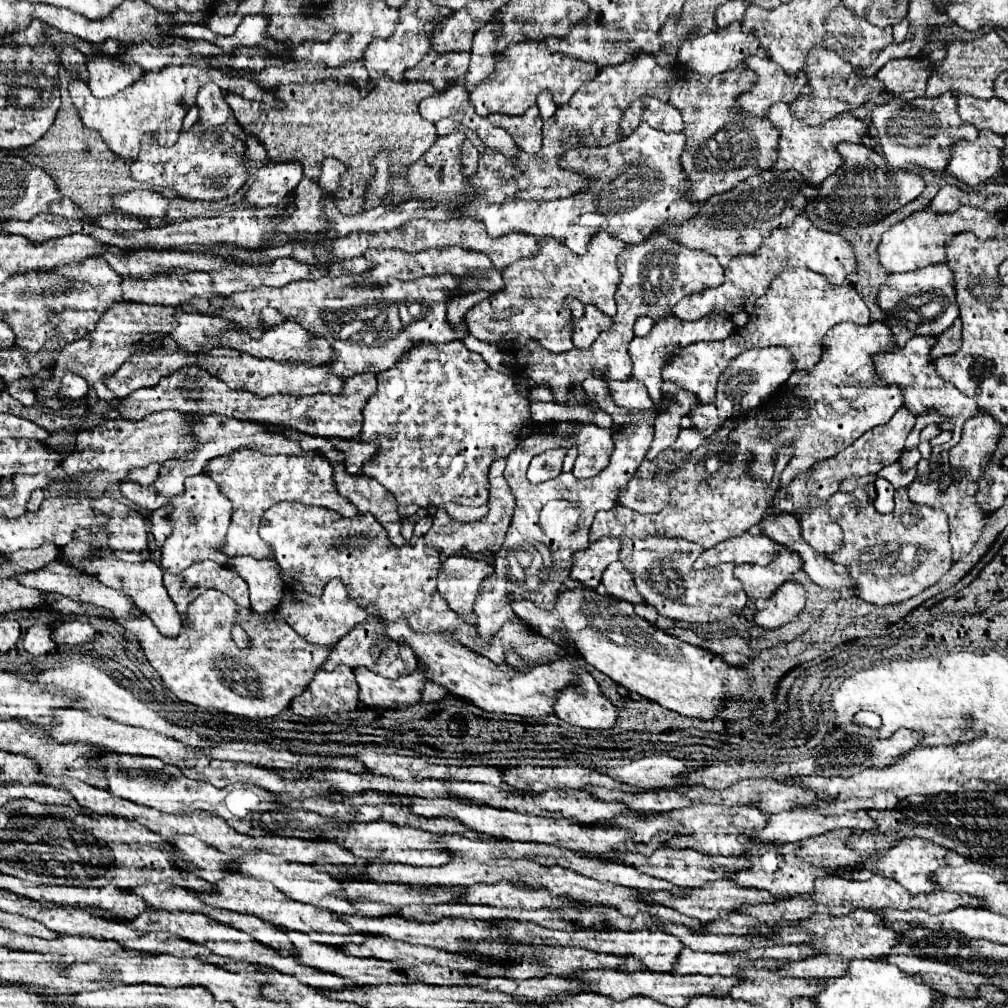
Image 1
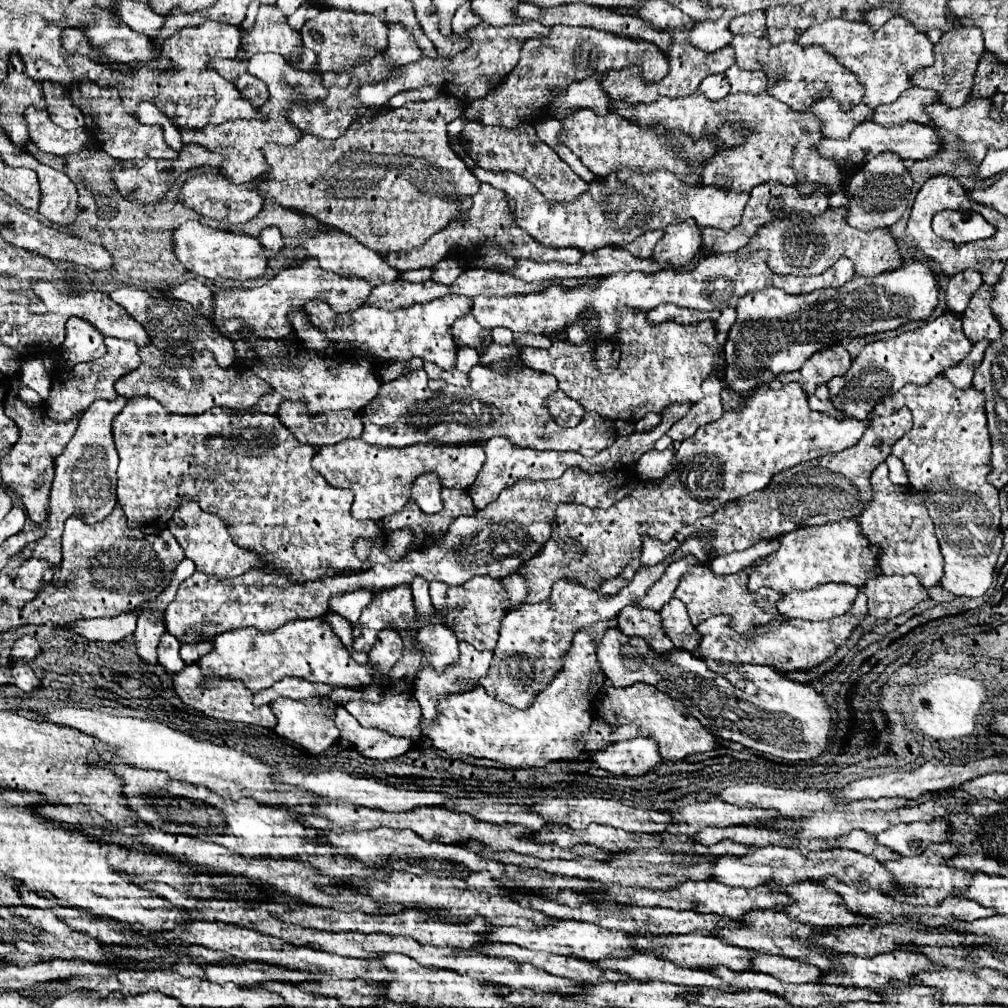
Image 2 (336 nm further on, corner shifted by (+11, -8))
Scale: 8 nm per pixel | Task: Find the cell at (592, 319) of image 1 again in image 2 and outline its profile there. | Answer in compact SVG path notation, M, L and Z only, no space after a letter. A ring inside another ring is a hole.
M497 327L497 329L493 329L491 335L493 335L493 341L499 343L499 345L509 345L509 343L511 343L511 345L517 345L513 333L511 333L509 329L505 329L505 327Z

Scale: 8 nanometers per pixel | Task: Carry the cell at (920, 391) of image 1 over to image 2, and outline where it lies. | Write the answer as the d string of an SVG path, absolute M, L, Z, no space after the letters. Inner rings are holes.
M979 341L979 343L975 343L967 359L963 359L961 363L945 369L941 375L943 375L945 379L949 379L957 389L969 387L969 385L971 385L971 379L973 379L973 371L975 371L977 365L981 363L987 345L989 345L989 341Z

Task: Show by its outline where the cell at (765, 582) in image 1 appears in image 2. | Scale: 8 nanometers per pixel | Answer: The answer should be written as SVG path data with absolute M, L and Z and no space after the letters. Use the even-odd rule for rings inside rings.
M843 519L835 523L825 523L821 527L801 527L793 533L781 537L781 545L771 555L759 559L749 573L749 593L755 593L761 587L769 587L781 595L795 589L811 589L819 583L849 583L865 585L875 569L873 547L867 543L867 537L859 529L855 519Z

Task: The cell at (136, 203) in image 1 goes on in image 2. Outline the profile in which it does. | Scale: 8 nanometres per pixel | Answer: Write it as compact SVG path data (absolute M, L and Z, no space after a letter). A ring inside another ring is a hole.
M185 221L169 235L171 235L173 253L185 265L185 269L191 269L197 275L207 277L211 281L241 281L265 273L267 253L255 237L211 229L207 225L201 225L199 221Z

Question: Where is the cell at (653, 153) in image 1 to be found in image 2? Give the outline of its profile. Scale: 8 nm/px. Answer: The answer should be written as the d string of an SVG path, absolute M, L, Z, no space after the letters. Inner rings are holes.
M479 169L477 177L515 199L515 223L535 241L549 247L577 247L581 253L589 253L605 245L625 245L647 231L665 229L665 225L681 223L687 217L693 217L699 227L733 229L741 221L743 207L749 199L747 193L705 185L685 185L669 171L643 173L639 169L623 169L605 179L597 177L589 181L589 191L579 195L575 201L563 203L545 199L531 181L511 171L489 173Z

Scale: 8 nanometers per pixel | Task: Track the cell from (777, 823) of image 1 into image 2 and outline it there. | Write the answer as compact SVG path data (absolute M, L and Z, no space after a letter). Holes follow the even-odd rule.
M941 819L931 823L915 821L889 827L887 831L875 835L875 841L901 855L921 855L927 849L927 845L947 841L947 831L949 823Z

